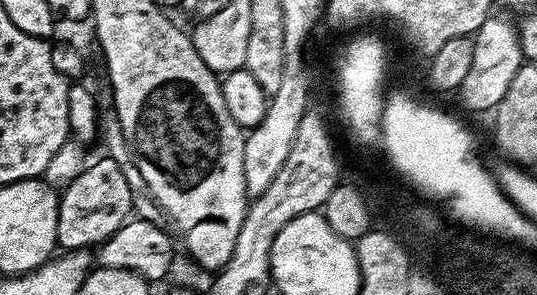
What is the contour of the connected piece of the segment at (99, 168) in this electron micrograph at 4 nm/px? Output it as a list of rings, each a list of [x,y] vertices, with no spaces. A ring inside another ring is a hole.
[[[107,155],[93,165],[85,164],[82,172],[63,188],[59,199],[56,244],[64,251],[97,246],[133,216],[129,184],[122,168]]]

